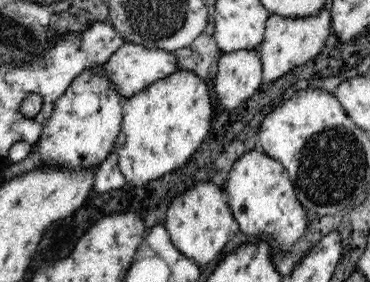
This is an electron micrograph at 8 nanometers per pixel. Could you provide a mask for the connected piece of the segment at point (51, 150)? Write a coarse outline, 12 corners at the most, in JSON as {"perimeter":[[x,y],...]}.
{"perimeter":[[103,63],[79,73],[38,142],[39,165],[103,163],[122,97]]}

